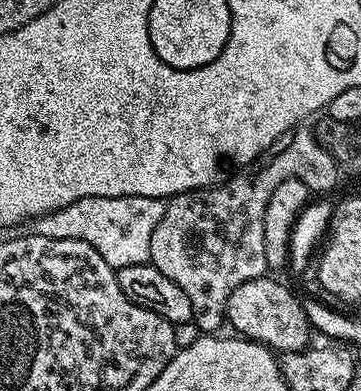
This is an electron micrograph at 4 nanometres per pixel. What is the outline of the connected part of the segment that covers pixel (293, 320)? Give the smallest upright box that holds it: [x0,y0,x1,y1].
[225,277,311,353]

